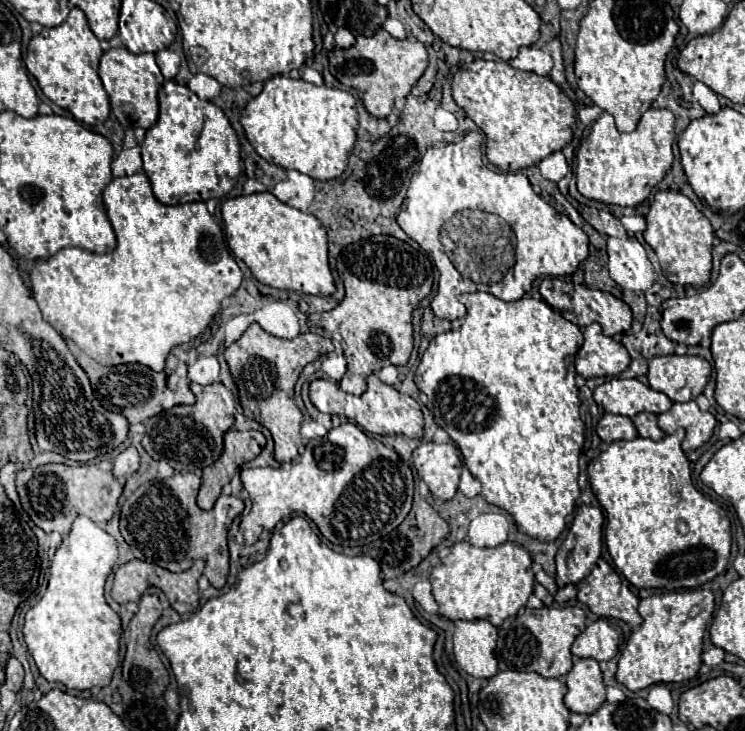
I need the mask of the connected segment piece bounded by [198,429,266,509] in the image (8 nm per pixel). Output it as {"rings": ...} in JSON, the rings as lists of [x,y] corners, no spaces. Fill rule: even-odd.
{"rings":[[[230,429],[224,435],[224,451],[220,459],[212,467],[204,469],[202,487],[198,493],[198,507],[212,509],[218,495],[222,493],[222,487],[230,483],[232,475],[240,469],[242,463],[258,457],[264,445],[266,445],[266,437],[260,431]]]}

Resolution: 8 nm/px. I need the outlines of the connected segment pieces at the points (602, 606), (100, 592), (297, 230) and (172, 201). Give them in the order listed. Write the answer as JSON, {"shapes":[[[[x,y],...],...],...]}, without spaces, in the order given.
{"shapes":[[[[598,559],[592,573],[578,583],[578,601],[598,617],[614,617],[638,627],[642,623],[636,611],[640,599],[623,583],[614,567]]],[[[76,517],[72,523],[72,531],[62,539],[60,547],[54,553],[50,565],[50,581],[44,597],[32,609],[28,609],[24,617],[24,639],[44,679],[62,683],[68,689],[76,691],[92,689],[98,685],[106,687],[110,683],[112,673],[118,665],[122,625],[120,617],[110,609],[110,605],[104,599],[104,583],[112,573],[116,559],[118,559],[116,539],[88,517]]],[[[264,191],[228,199],[222,205],[222,219],[230,251],[246,263],[260,283],[322,297],[334,295],[326,229],[314,215],[284,205],[270,191]]],[[[176,79],[166,81],[158,97],[158,121],[146,131],[142,143],[144,173],[152,183],[156,199],[164,205],[180,205],[224,197],[238,183],[242,171],[238,137],[224,111],[210,101],[202,101]]]]}

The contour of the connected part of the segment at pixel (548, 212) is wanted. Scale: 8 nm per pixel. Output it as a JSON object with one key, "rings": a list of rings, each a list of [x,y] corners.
{"rings":[[[472,131],[460,143],[430,147],[410,181],[398,215],[398,225],[402,231],[424,249],[440,273],[438,293],[430,305],[436,317],[448,321],[466,315],[466,307],[458,301],[458,295],[484,289],[502,301],[516,301],[530,293],[536,277],[572,275],[588,257],[588,235],[566,215],[544,203],[532,191],[524,173],[494,173],[484,165],[481,150],[483,140],[481,132]]]}

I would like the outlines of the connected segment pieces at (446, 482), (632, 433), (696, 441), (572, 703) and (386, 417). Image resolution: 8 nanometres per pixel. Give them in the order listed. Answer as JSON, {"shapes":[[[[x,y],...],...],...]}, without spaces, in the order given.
{"shapes":[[[[422,443],[414,449],[414,467],[432,495],[452,499],[458,491],[462,461],[452,443]]],[[[604,413],[604,415],[602,415],[602,419],[598,421],[598,427],[596,427],[596,433],[598,433],[600,439],[606,441],[606,443],[638,437],[636,427],[634,427],[634,423],[632,423],[630,417],[612,415],[612,413]]],[[[696,401],[674,403],[670,411],[658,415],[658,425],[664,433],[674,433],[678,427],[686,429],[686,437],[682,441],[682,449],[698,449],[702,447],[714,433],[716,419],[712,413],[702,413]]],[[[576,659],[572,671],[566,675],[568,693],[564,703],[570,711],[580,715],[594,713],[606,701],[606,687],[598,661]]],[[[376,375],[368,377],[368,389],[360,395],[360,401],[364,401],[364,413],[356,417],[356,423],[366,431],[374,435],[406,435],[406,437],[422,437],[424,435],[424,415],[420,411],[420,405],[410,397],[394,387],[382,383]]]]}

